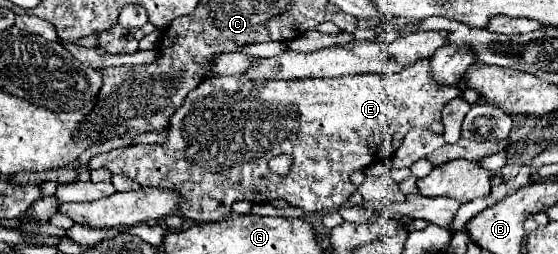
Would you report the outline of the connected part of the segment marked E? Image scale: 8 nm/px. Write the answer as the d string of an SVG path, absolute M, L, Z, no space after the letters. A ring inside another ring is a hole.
M418 60L416 64L404 68L398 74L356 74L356 76L340 76L340 78L298 78L298 80L250 80L244 74L236 74L236 76L210 76L206 80L200 82L200 86L190 92L190 96L186 96L184 106L180 106L174 116L170 118L170 128L168 128L168 140L158 146L128 146L128 148L120 148L120 150L110 150L106 154L98 154L90 160L90 170L96 168L108 168L112 174L124 174L136 182L140 182L140 186L154 186L154 188L168 188L168 190L178 190L182 192L182 216L192 218L196 222L216 222L222 218L228 218L232 214L232 204L238 200L248 200L254 204L268 204L276 198L284 198L290 206L298 206L306 212L320 212L320 210L332 210L332 208L340 208L342 204L348 202L348 196L352 196L356 192L356 186L350 182L350 174L356 170L364 170L374 162L386 162L388 158L394 156L394 152L398 150L398 146L402 144L404 136L408 134L410 128L420 126L420 128L428 128L432 122L440 122L440 114L446 102L450 102L452 98L460 96L464 90L464 80L460 80L460 84L452 84L452 86L444 86L440 82L436 82L432 78L430 72L430 60ZM278 154L290 154L294 158L292 164L292 172L284 178L272 174L268 170L268 162L270 158L278 156Z

